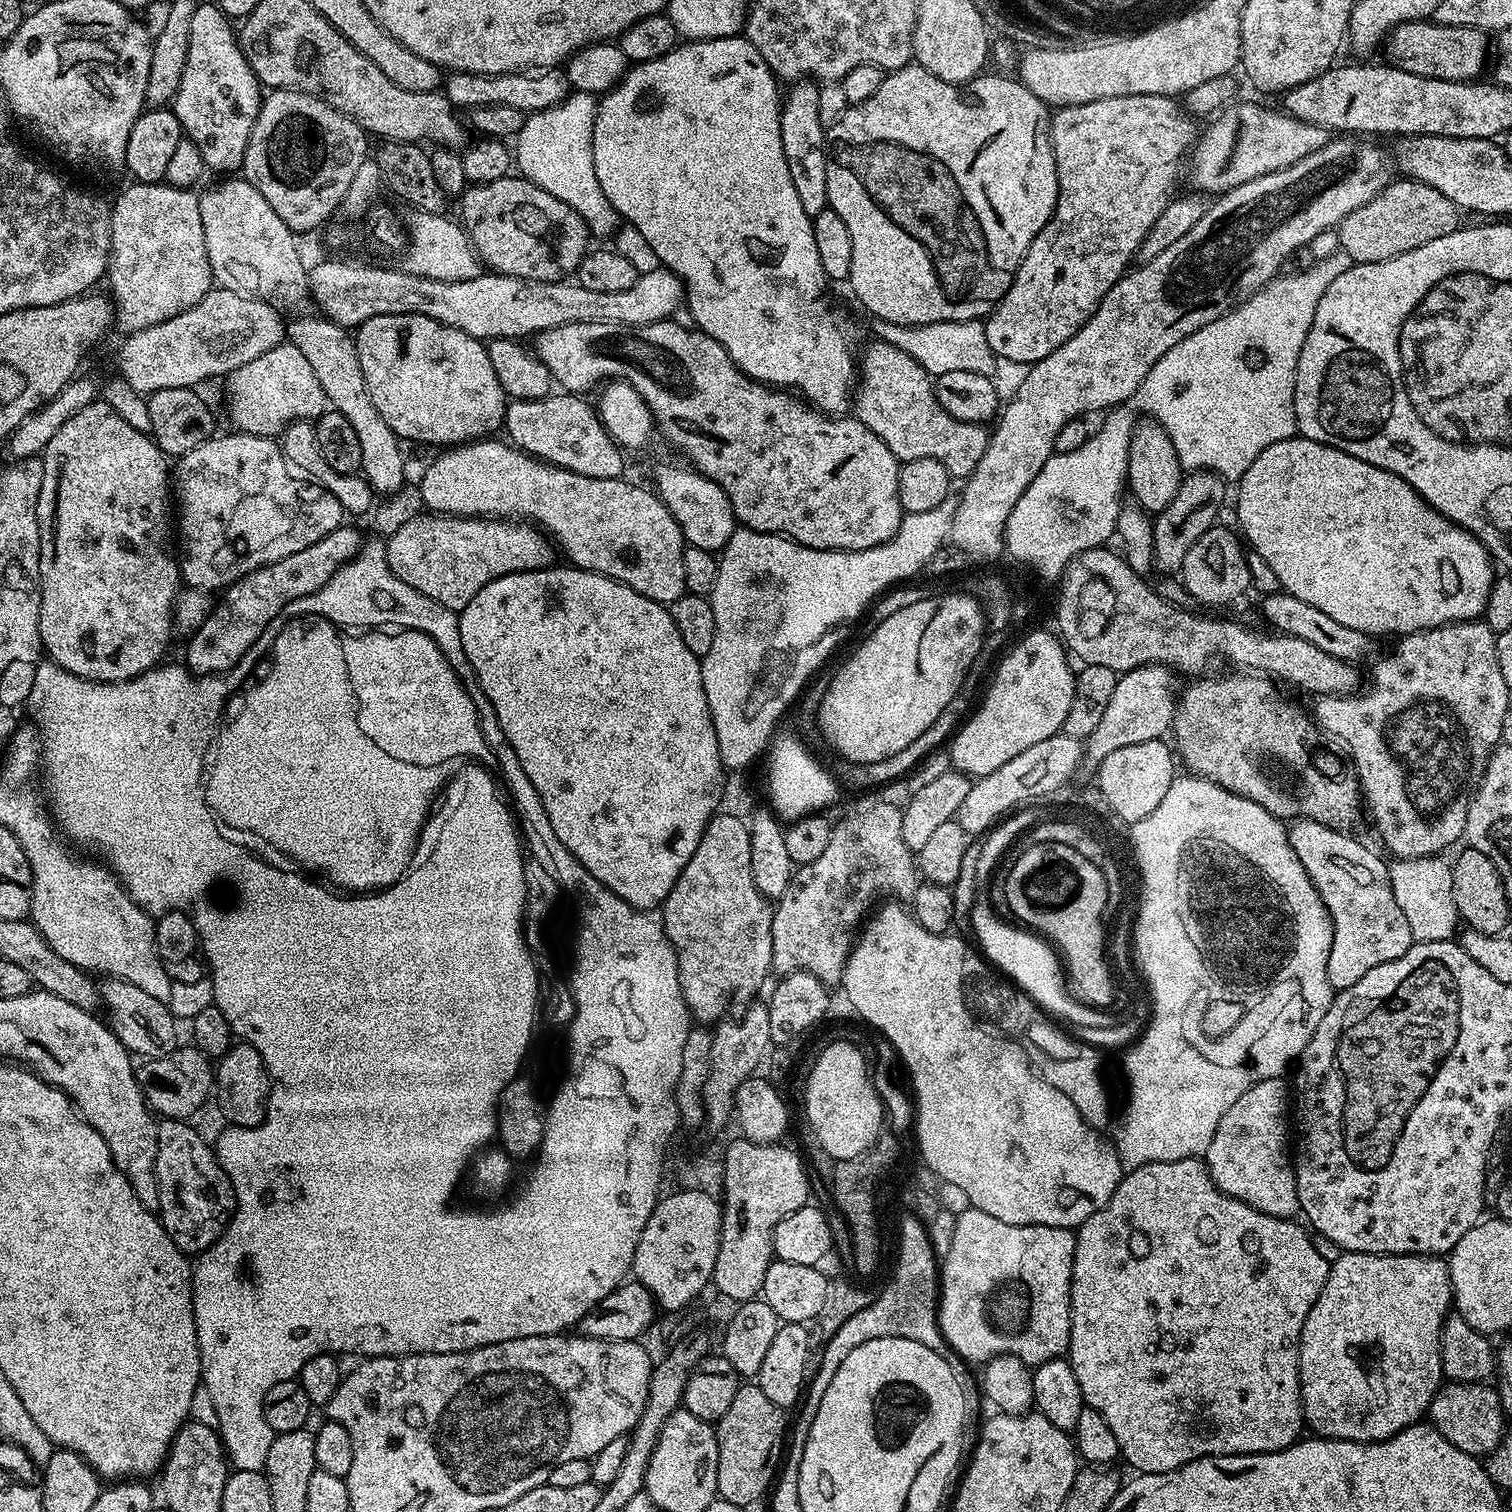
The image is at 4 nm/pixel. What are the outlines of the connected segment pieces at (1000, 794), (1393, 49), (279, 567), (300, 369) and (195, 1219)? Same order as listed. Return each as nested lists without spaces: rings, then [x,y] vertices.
[[[1063,734],[1051,736],[1022,750],[1022,754],[1010,758],[1010,762],[998,766],[994,774],[981,776],[973,783],[970,794],[966,794],[966,802],[962,802],[958,813],[962,830],[966,830],[969,837],[983,837],[997,821],[1008,816],[1017,806],[1036,802],[1039,796],[1044,796],[1047,792],[1058,791],[1075,774],[1076,768],[1078,772],[1081,764],[1081,741]]]
[[[1431,19],[1411,20],[1405,24],[1398,24],[1382,45],[1383,59],[1391,62],[1395,67],[1406,70],[1410,74],[1418,74],[1426,78],[1439,80],[1467,80],[1475,81],[1476,76],[1484,68],[1484,63],[1490,60],[1490,36],[1483,28],[1467,28],[1466,26],[1446,26]]]
[[[341,526],[326,534],[326,538],[314,542],[314,546],[306,546],[306,550],[298,550],[298,554],[290,554],[290,558],[282,558],[278,562],[262,566],[228,585],[223,589],[221,596],[224,597],[217,602],[216,609],[213,607],[206,619],[196,627],[196,631],[187,637],[188,671],[198,676],[227,674],[252,649],[254,642],[258,642],[262,630],[266,630],[266,626],[276,624],[281,619],[286,605],[298,598],[306,598],[306,594],[315,594],[347,560],[351,560],[360,551],[361,547],[362,535],[360,536],[359,530]]]
[[[290,343],[274,346],[266,354],[258,354],[254,362],[246,362],[234,370],[226,380],[228,383],[228,412],[237,429],[252,436],[279,437],[286,426],[296,420],[311,420],[324,415],[329,407],[326,394],[314,375],[310,362],[306,362],[302,350]]]
[[[161,1119],[156,1125],[156,1185],[160,1191],[160,1225],[185,1254],[205,1252],[232,1221],[236,1195],[230,1178],[208,1144],[184,1120]]]

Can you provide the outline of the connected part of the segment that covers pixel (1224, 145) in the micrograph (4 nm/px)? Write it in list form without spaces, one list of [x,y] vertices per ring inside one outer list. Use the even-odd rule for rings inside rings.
[[[1240,103],[1227,105],[1211,121],[1213,124],[1205,132],[1203,129],[1202,135],[1191,149],[1192,169],[1189,172],[1187,169],[1186,176],[1187,179],[1188,176],[1192,179],[1192,184],[1196,187],[1193,189],[1197,193],[1219,193],[1221,190],[1242,186],[1254,178],[1262,178],[1262,174],[1286,170],[1286,166],[1294,166],[1294,162],[1306,158],[1306,154],[1329,142],[1330,132],[1327,128],[1302,122],[1283,110],[1275,112],[1260,104]]]

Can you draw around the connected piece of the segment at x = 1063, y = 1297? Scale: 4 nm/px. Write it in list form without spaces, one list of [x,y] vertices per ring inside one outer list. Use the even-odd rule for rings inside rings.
[[[969,1206],[961,1211],[952,1228],[952,1241],[948,1244],[948,1253],[943,1253],[940,1264],[940,1298],[938,1301],[938,1315],[940,1329],[948,1344],[966,1362],[980,1360],[987,1362],[995,1356],[1017,1356],[1023,1364],[1035,1366],[1042,1362],[1050,1362],[1054,1358],[1064,1356],[1070,1342],[1070,1286],[1072,1285],[1072,1267],[1074,1266],[1074,1250],[1076,1249],[1076,1233],[1070,1228],[1055,1228],[1054,1226],[1014,1226],[1001,1222],[991,1214]]]

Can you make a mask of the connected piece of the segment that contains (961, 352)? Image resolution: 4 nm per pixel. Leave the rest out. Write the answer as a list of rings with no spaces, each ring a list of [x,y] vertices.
[[[871,317],[869,319],[872,336],[887,342],[888,345],[897,346],[904,353],[914,358],[932,377],[941,376],[953,370],[970,370],[971,373],[993,377],[998,358],[990,350],[986,339],[984,323],[979,320],[951,320],[919,324],[918,327],[902,326],[900,323],[888,322],[885,319]]]

